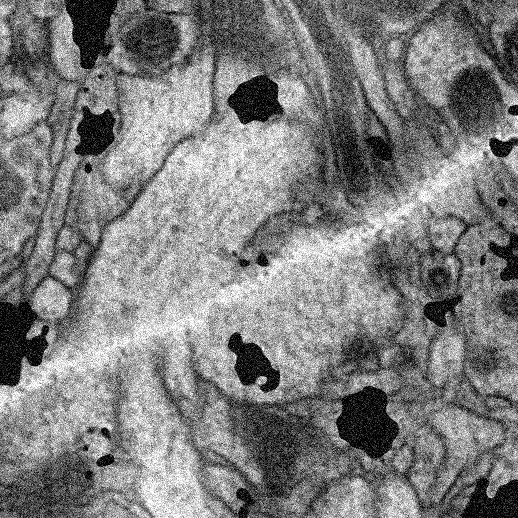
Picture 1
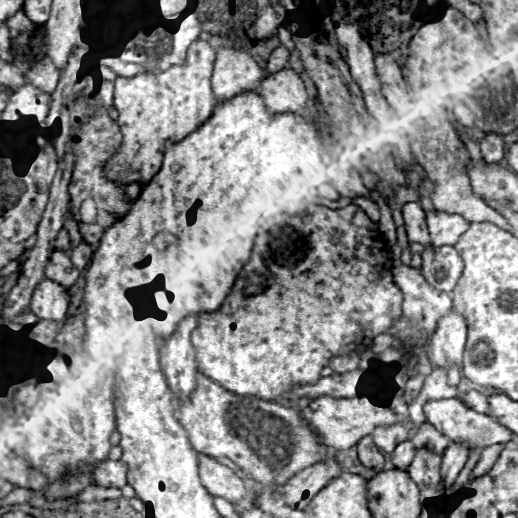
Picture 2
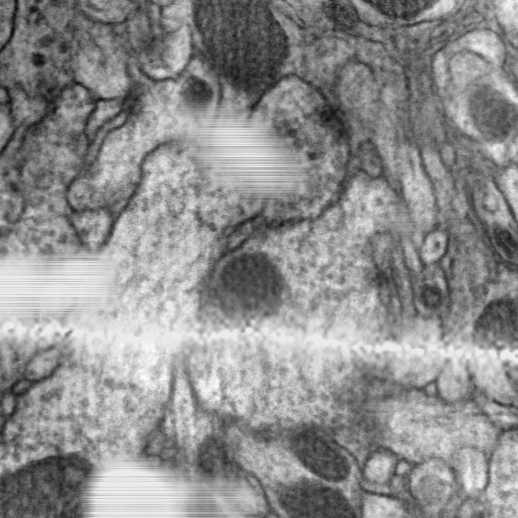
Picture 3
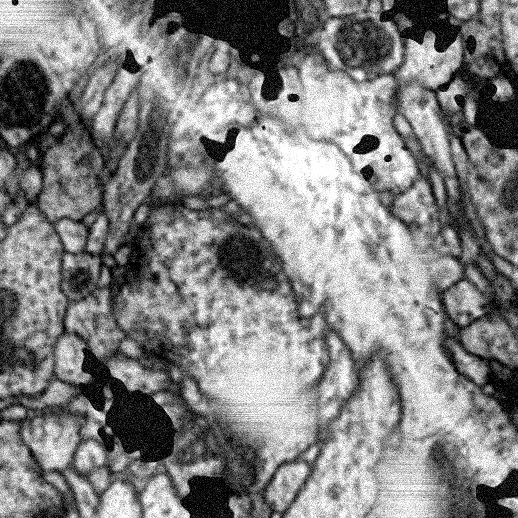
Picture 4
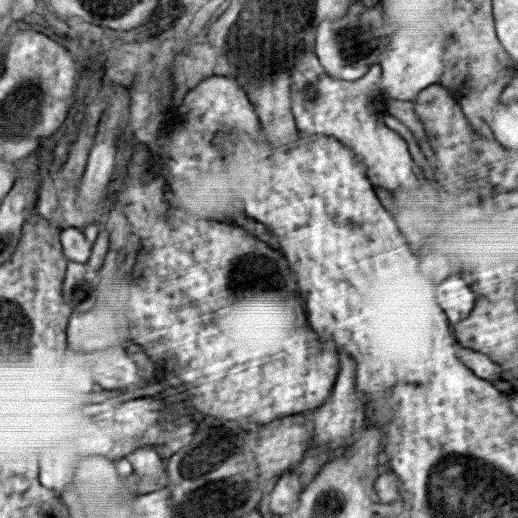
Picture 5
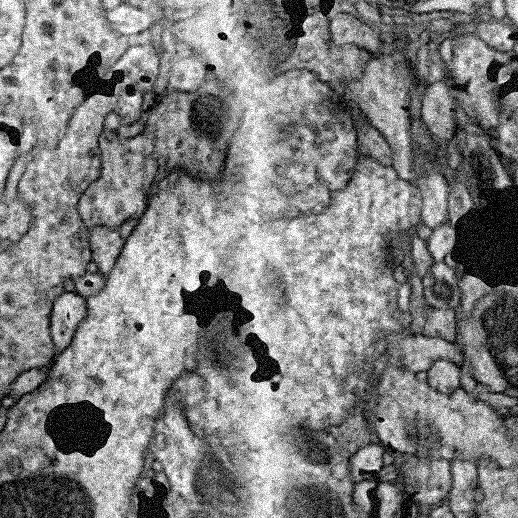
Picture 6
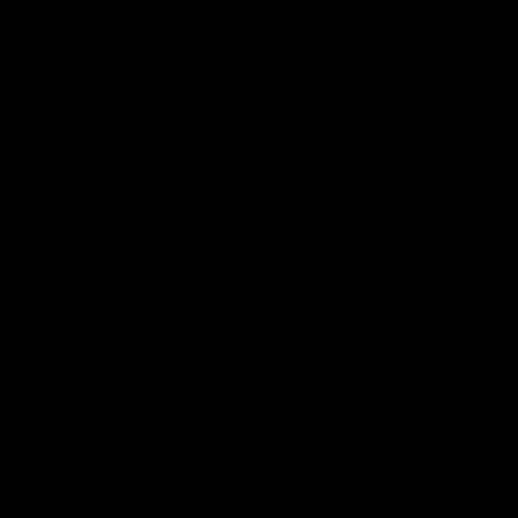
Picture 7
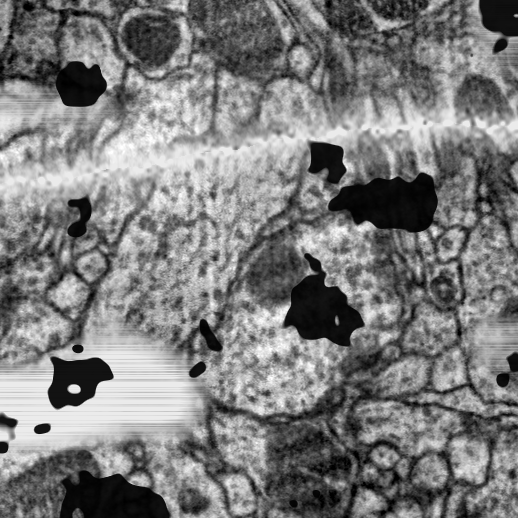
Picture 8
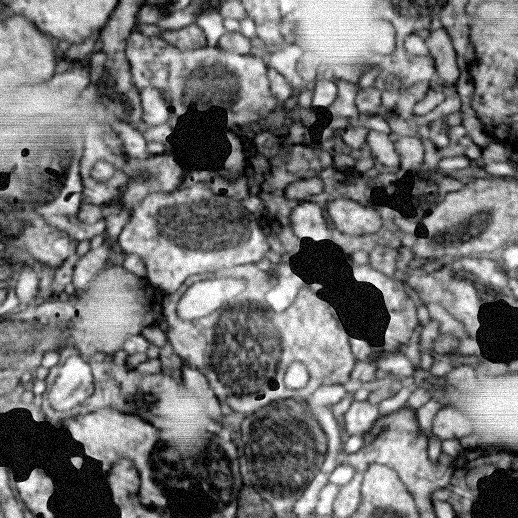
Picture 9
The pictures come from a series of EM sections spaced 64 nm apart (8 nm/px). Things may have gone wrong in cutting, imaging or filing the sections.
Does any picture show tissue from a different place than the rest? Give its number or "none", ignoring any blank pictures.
9

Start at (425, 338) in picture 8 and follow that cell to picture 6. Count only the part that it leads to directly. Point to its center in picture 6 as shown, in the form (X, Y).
(442, 323)

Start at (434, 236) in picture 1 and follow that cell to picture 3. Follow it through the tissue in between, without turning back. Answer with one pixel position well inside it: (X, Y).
(436, 243)

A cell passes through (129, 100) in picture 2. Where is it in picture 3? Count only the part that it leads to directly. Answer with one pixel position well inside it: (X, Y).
(168, 112)

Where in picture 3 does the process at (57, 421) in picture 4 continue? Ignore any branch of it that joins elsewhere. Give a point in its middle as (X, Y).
(472, 470)

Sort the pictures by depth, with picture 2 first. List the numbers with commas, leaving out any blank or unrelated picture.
2, 1, 4, 8, 5, 3, 6

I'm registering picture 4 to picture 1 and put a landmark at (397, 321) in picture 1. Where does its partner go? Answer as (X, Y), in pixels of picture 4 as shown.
(123, 319)

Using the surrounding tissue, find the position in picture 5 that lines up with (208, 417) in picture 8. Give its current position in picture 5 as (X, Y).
(319, 417)

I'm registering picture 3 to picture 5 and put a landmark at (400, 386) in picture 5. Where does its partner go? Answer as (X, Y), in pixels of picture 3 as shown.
(126, 386)

